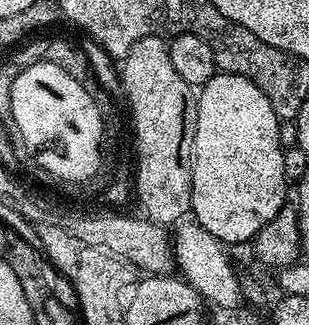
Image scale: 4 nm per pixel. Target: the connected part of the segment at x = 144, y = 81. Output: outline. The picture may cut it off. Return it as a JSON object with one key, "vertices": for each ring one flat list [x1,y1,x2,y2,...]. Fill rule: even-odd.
{"vertices":[[161,36,145,37,132,44,126,57,121,60,121,78,127,82,135,107,135,117,139,121,139,149,142,155,142,167,138,169,133,192,139,196,143,207,142,215,153,223,175,226,191,212,191,158,195,155,195,123,197,122,196,93,190,84,173,70,169,59,168,41]]}

